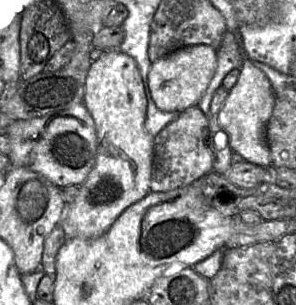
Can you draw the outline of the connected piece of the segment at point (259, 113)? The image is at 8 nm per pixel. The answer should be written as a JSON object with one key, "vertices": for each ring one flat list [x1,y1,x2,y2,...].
{"vertices":[[244,62,237,82,228,91,227,98,217,113,218,122,227,134,232,151,239,154,243,161,262,167,271,165,271,152,265,132,275,100,276,95,267,76,254,64]]}

